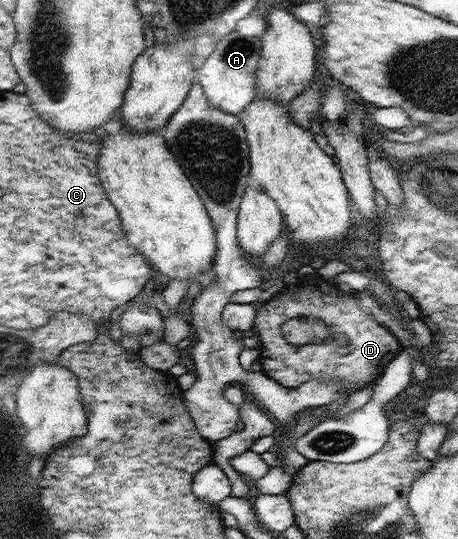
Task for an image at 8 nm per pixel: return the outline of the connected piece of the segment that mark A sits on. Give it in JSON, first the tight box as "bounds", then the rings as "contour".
{"bounds":[195,30,261,116],"contour":[[[236,30],[222,36],[205,64],[196,72],[195,79],[202,85],[206,97],[215,108],[240,116],[244,108],[256,98],[257,68],[261,53],[260,37],[243,35]]]}

